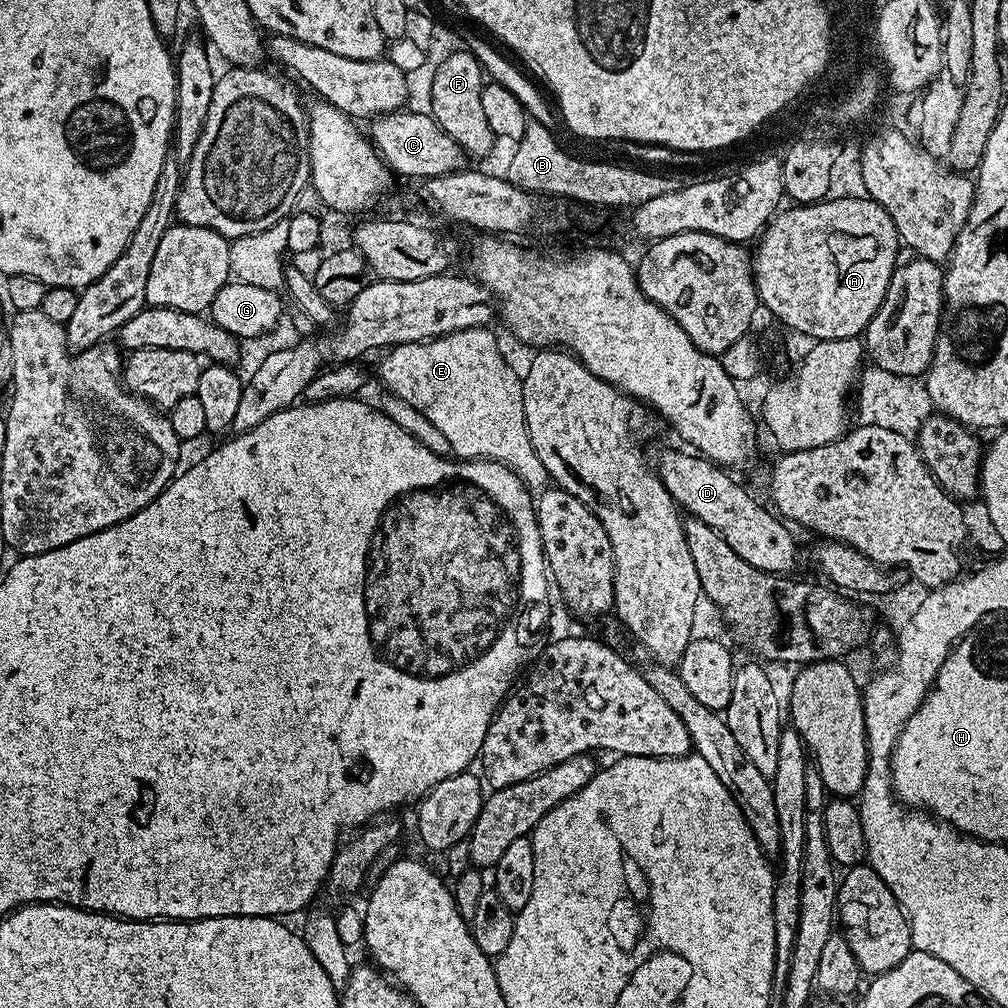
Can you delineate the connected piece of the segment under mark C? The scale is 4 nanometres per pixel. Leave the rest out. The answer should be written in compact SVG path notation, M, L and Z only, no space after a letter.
M407 110L386 112L371 121L370 139L373 148L384 157L389 168L397 177L417 176L423 182L451 172L461 171L465 153L461 152L452 139L438 126L431 115L414 114Z

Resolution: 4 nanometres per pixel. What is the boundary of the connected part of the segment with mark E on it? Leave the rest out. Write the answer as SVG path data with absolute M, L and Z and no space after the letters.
M487 327L452 331L437 339L422 343L393 345L380 366L380 378L395 399L404 400L420 414L425 415L436 429L450 441L452 453L457 459L494 460L511 469L527 486L529 492L543 491L550 477L539 461L530 442L525 424L525 400L523 383L512 372L501 356L496 334Z

